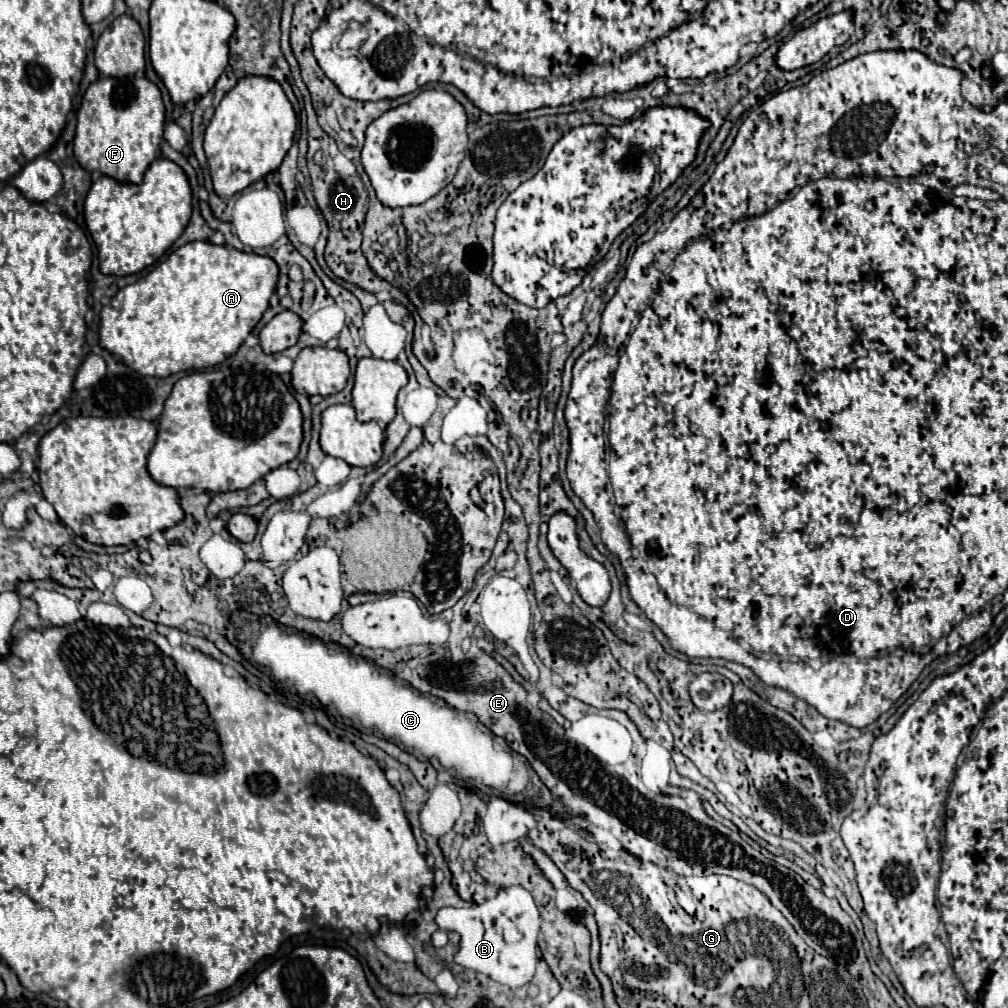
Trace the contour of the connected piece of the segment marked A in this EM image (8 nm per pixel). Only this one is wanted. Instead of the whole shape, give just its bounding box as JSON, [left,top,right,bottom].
[100,241,278,377]

